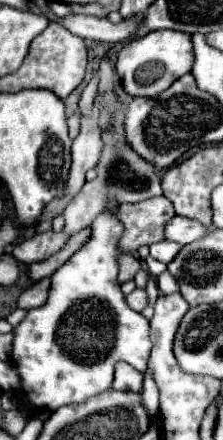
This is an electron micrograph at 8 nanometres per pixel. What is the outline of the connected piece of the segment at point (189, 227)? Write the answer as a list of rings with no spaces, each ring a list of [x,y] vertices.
[[[174,216],[168,224],[166,224],[166,240],[170,242],[178,242],[180,246],[194,242],[198,238],[202,238],[206,234],[206,228],[190,218],[182,218],[182,216]]]

